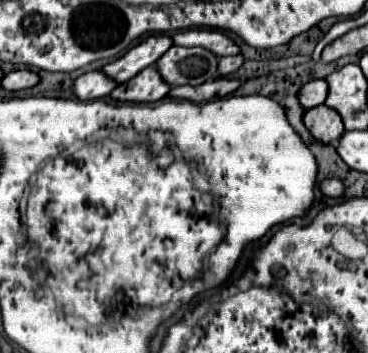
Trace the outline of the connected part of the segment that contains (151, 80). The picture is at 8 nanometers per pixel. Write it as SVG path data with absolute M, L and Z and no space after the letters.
M156 66L144 68L136 78L120 84L110 96L122 102L158 102L166 98L170 92L170 84L162 80Z

